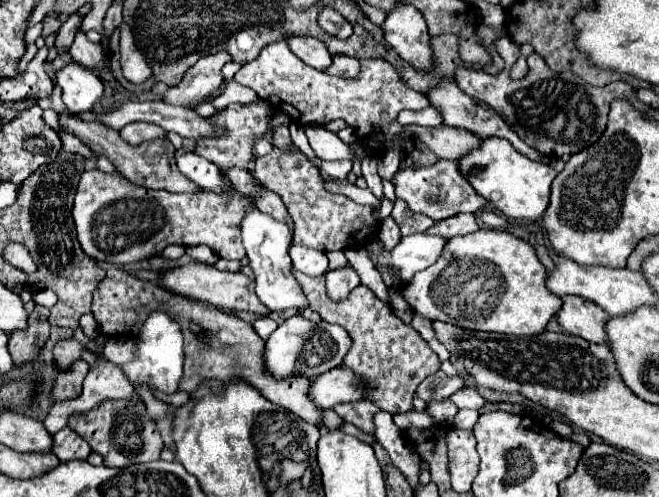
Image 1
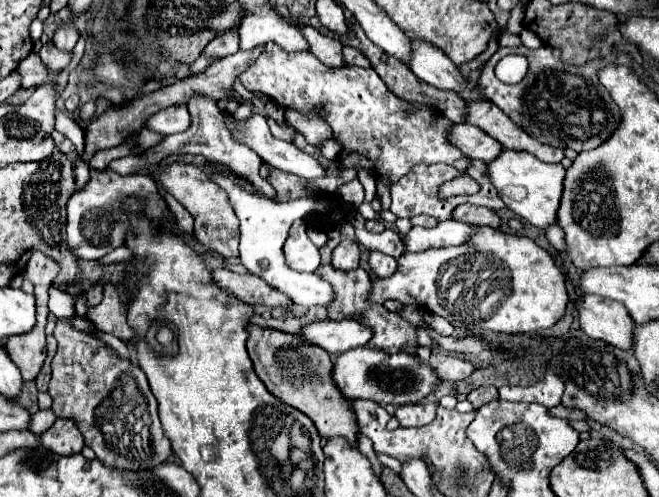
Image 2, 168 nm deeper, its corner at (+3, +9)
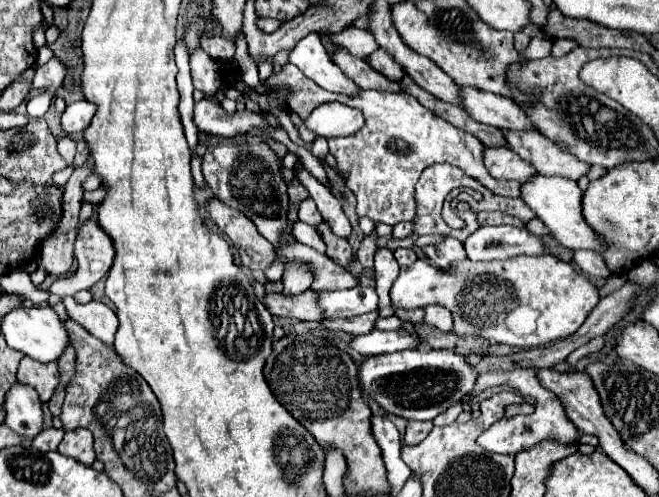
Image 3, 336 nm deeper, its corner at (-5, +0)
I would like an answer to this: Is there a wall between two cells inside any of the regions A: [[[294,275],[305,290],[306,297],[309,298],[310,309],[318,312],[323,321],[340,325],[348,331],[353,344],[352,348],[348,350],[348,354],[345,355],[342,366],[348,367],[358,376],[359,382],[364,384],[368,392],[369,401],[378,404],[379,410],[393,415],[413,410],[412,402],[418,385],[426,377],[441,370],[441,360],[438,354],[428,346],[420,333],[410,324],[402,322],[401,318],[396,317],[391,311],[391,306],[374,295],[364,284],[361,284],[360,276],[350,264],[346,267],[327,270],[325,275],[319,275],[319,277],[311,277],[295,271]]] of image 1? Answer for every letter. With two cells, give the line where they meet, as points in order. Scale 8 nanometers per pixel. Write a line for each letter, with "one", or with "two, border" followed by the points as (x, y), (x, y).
A: two, border (325, 275), (326, 291), (333, 299), (342, 299), (358, 284), (361, 284)

